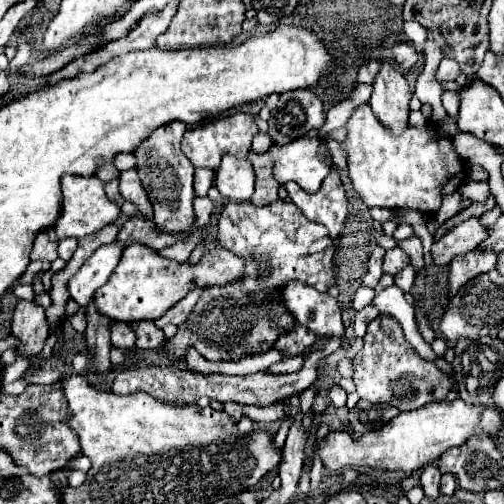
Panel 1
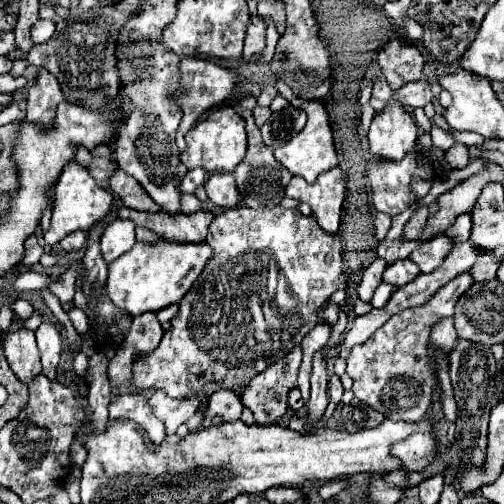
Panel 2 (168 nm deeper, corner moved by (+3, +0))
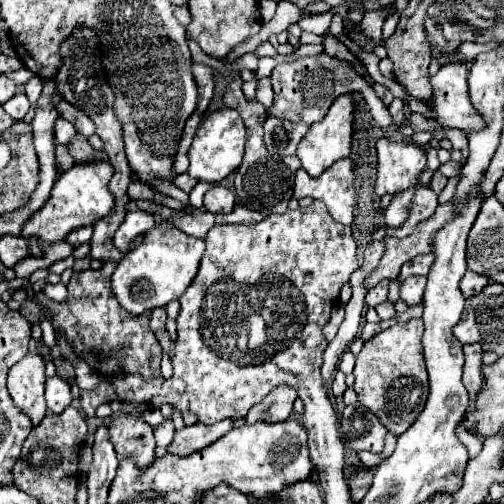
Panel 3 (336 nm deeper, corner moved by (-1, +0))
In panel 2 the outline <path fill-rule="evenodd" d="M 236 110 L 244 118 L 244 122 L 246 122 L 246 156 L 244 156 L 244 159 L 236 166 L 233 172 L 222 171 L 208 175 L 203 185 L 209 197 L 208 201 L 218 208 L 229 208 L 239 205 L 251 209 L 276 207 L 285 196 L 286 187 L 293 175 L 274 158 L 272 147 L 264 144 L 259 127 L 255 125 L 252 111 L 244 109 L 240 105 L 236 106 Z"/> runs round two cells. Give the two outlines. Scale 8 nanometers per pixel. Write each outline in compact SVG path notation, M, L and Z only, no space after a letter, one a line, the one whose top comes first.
M240 105L236 106L236 110L244 118L247 132L246 156L233 171L236 186L238 186L241 193L240 205L251 209L276 207L285 196L286 187L293 175L274 158L272 147L264 144L259 127L255 125L252 111L244 109Z
M222 171L208 175L204 183L207 196L218 208L229 208L240 205L241 193L236 186L233 172Z

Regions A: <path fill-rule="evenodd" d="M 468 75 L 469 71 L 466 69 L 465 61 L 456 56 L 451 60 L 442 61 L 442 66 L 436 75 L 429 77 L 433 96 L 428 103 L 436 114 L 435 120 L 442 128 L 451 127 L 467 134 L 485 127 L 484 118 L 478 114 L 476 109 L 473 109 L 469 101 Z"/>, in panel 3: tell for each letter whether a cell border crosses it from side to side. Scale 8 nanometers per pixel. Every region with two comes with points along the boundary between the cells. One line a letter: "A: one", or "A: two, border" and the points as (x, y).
A: one

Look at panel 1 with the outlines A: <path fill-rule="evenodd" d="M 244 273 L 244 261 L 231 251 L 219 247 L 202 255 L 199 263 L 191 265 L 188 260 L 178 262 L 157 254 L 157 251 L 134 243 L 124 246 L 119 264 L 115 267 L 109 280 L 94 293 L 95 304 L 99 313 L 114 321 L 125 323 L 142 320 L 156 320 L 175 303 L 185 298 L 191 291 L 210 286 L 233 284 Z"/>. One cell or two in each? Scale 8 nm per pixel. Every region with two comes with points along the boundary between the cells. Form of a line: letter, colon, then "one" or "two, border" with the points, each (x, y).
A: one

